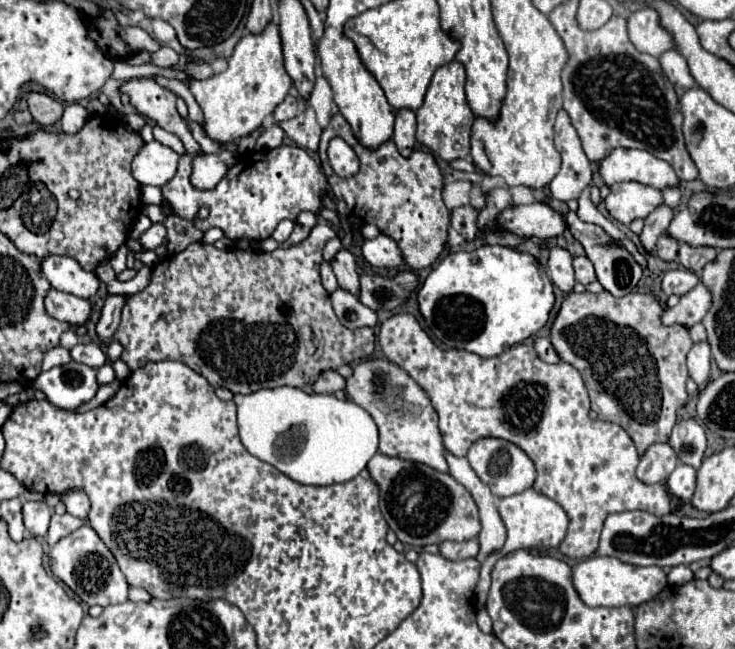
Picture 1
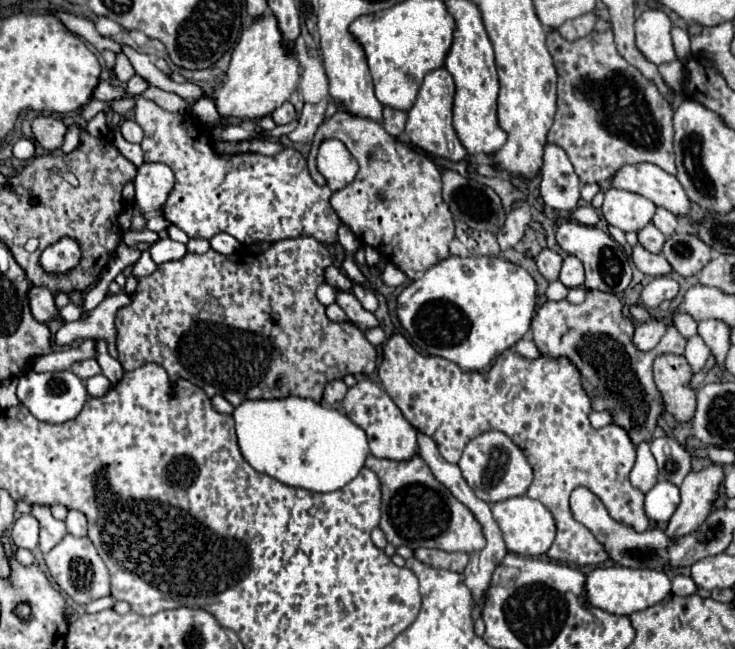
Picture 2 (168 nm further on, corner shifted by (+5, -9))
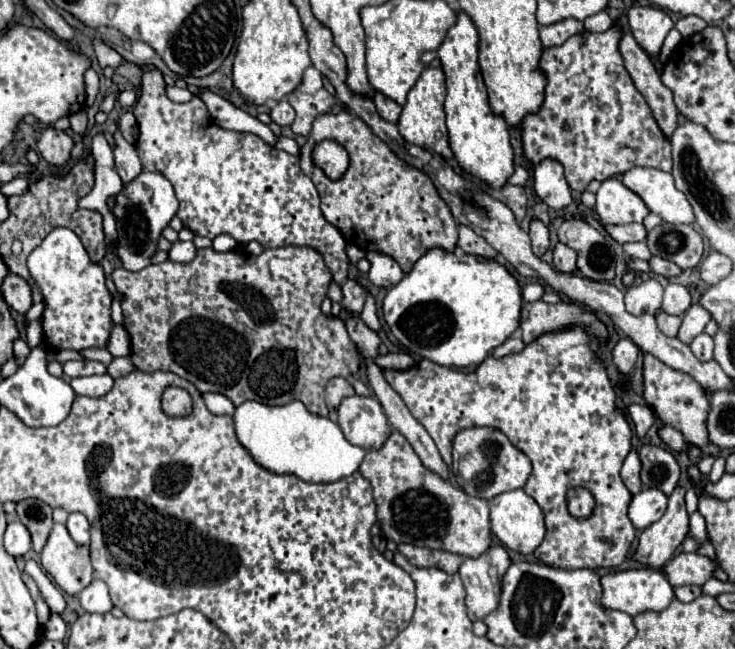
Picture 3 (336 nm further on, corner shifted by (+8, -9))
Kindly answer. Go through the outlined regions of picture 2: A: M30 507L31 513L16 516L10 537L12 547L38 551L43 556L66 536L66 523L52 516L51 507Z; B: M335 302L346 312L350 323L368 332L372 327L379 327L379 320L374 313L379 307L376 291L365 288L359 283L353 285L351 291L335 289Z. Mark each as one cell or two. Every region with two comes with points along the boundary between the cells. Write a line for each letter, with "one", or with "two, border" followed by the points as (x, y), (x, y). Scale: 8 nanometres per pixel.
A: two, border (31, 513), (39, 523), (38, 550)
B: two, border (351, 291), (358, 301), (368, 311), (373, 313)

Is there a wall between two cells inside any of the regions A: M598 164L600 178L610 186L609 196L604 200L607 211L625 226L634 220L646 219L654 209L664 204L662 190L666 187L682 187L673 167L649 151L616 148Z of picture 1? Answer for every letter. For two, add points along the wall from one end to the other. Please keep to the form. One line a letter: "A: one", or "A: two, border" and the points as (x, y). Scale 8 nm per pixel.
A: two, border (610, 186), (615, 182), (633, 180), (661, 190)

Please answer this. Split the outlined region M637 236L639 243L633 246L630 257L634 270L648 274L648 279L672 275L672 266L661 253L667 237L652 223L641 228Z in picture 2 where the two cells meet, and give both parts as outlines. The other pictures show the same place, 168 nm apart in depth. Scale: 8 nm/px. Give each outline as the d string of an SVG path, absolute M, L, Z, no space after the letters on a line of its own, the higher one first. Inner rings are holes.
M647 224L645 228L641 228L637 233L638 241L648 252L652 254L661 254L661 249L664 247L665 237L654 224Z
M636 243L633 246L630 259L634 270L636 272L640 270L640 272L648 274L648 279L673 274L672 266L670 266L668 260L664 258L662 253L652 254L652 252L648 252L640 243Z

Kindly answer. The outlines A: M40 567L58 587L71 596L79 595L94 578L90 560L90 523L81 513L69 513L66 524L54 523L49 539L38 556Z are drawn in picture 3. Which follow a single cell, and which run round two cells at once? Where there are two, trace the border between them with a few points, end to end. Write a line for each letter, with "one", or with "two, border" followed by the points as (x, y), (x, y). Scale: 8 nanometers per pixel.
A: two, border (66, 524), (65, 527), (68, 533), (80, 545), (89, 547)

